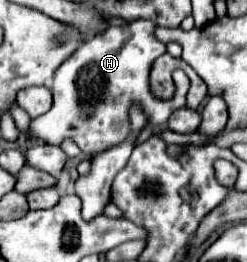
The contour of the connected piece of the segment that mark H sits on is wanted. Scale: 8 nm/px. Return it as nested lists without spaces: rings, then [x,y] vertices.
[[[135,20],[127,26],[111,26],[79,46],[77,52],[57,68],[51,86],[53,106],[43,116],[31,120],[31,134],[49,144],[61,144],[63,138],[73,138],[83,154],[95,154],[125,140],[131,102],[141,102],[143,110],[151,116],[151,126],[165,124],[173,110],[185,106],[190,81],[182,70],[176,70],[173,80],[177,90],[173,98],[159,100],[153,96],[149,72],[155,58],[165,52],[165,44],[153,36],[153,28],[155,24],[151,20]]]

